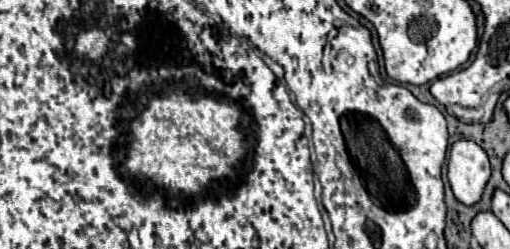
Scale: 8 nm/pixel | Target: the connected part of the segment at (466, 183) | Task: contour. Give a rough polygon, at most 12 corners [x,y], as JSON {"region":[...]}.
{"region":[[473,141],[449,153],[449,183],[475,205],[491,177],[487,153]]}

